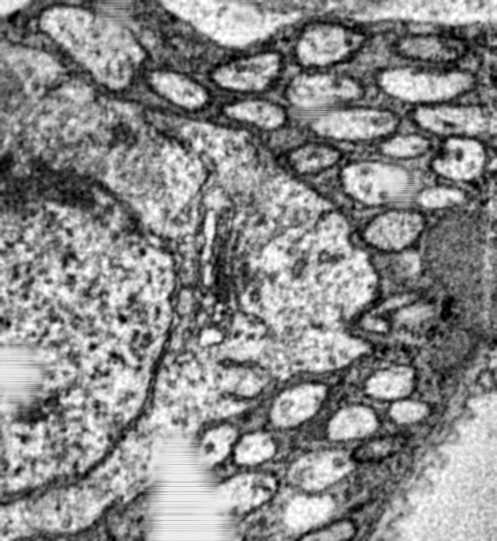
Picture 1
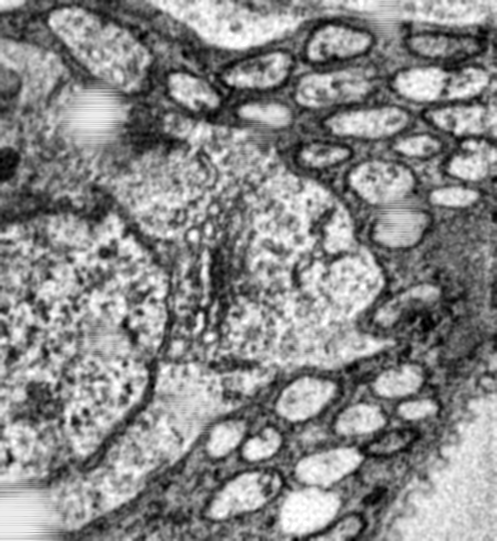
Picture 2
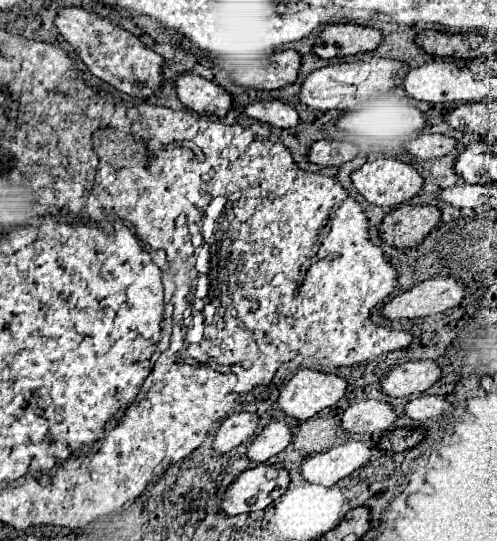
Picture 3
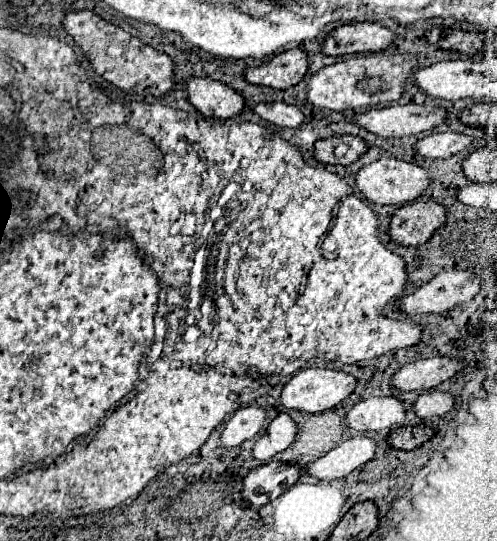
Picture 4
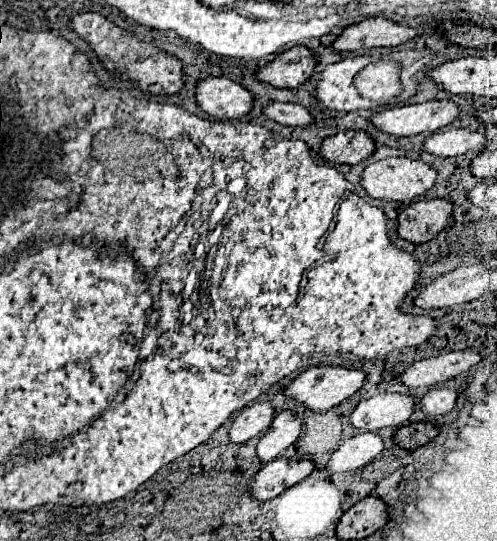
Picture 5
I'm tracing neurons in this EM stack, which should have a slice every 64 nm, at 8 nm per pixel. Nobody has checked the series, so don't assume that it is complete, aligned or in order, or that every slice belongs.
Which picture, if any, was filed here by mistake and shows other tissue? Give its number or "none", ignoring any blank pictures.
none

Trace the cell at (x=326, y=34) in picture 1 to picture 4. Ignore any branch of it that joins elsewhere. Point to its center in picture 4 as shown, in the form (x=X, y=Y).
(x=359, y=38)

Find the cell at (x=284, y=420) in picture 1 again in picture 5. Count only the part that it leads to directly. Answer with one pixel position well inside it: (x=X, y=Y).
(x=321, y=388)

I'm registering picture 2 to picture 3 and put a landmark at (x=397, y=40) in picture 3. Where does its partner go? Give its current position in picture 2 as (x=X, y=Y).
(x=397, y=40)

